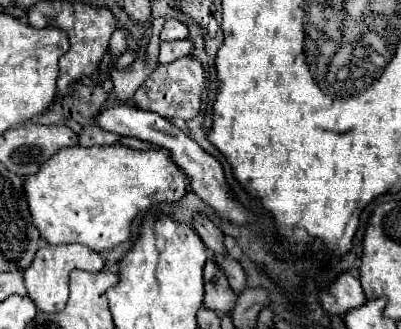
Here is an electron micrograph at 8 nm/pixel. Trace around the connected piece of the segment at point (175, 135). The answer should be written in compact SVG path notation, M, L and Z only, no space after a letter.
M117 105L117 107L111 107L111 109L105 109L97 115L97 123L105 129L105 131L113 131L117 135L129 135L129 137L137 137L141 141L149 141L151 145L159 147L159 149L167 149L173 163L187 175L189 183L191 183L191 189L209 205L217 211L219 217L223 219L229 219L233 223L247 223L253 219L253 215L243 209L231 195L231 189L225 181L225 175L223 175L223 169L219 165L219 161L209 155L207 151L203 151L189 135L185 135L179 127L175 127L169 119L153 113L153 111L143 111L139 107L133 107L133 105Z

